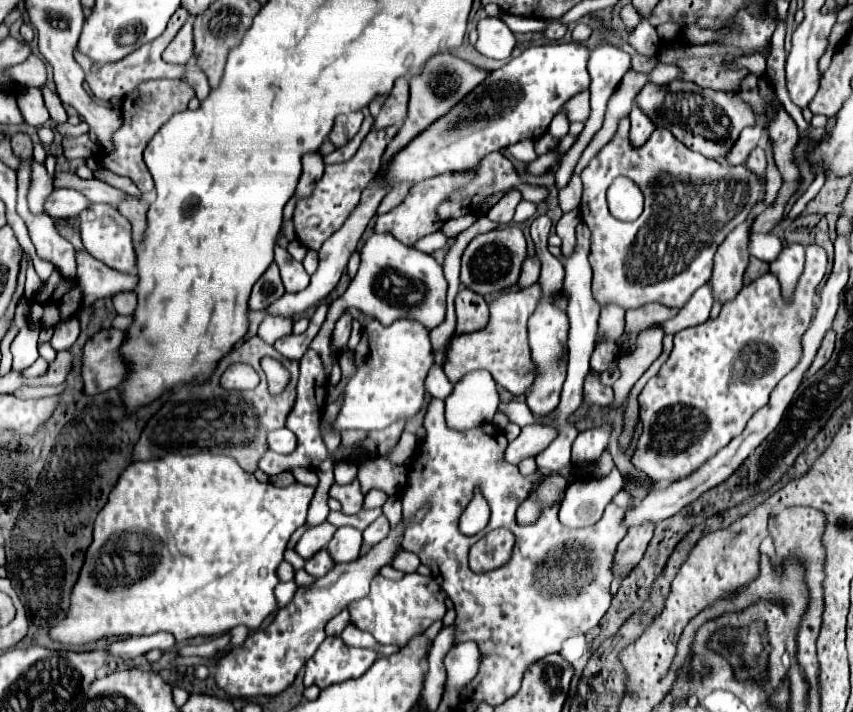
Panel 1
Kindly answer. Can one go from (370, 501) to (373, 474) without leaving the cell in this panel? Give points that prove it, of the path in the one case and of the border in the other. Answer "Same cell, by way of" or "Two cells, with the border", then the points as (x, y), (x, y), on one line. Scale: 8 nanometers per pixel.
Two cells, with the border (365, 496), (370, 491), (372, 491), (372, 489), (381, 489), (382, 491), (385, 491), (389, 496)

